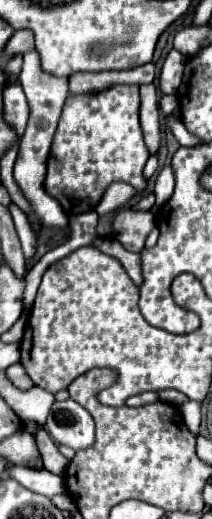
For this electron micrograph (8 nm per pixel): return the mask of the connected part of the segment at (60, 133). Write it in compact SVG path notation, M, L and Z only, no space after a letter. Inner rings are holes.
M115 85L107 87L107 91L69 93L53 135L43 185L51 197L59 199L63 211L73 217L93 211L103 191L115 181L125 181L143 191L147 187L143 175L147 159L149 151L139 127L139 87Z

